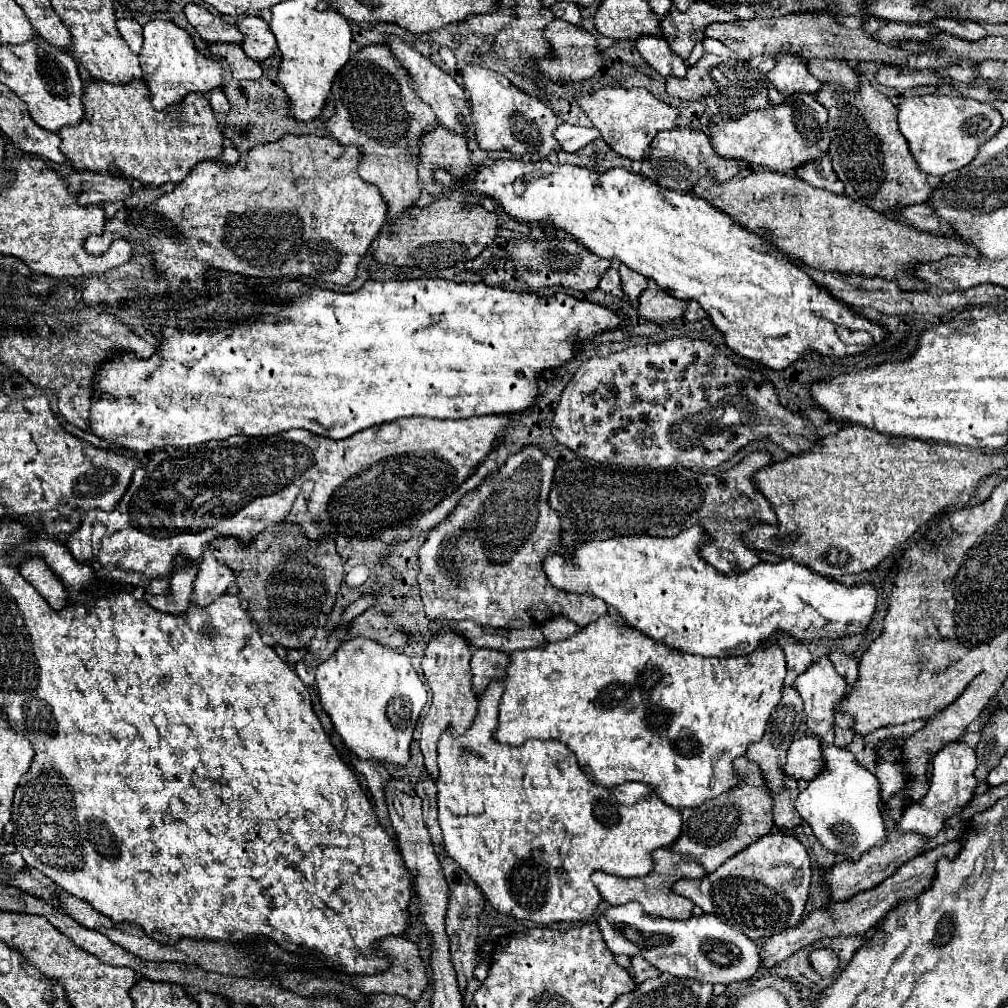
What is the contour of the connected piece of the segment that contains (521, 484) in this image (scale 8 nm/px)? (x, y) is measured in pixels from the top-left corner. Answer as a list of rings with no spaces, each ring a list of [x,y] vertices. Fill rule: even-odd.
[[[526,445],[508,457],[502,469],[492,477],[484,479],[484,483],[458,503],[458,507],[430,533],[426,543],[418,551],[420,573],[418,585],[424,601],[424,609],[430,621],[444,619],[470,619],[480,627],[492,629],[522,629],[522,627],[542,627],[548,619],[556,615],[564,615],[586,627],[596,621],[602,613],[606,613],[606,603],[588,593],[572,595],[554,589],[546,581],[546,573],[542,569],[542,561],[546,555],[560,551],[560,519],[558,513],[548,505],[548,493],[552,487],[552,477],[556,471],[556,461],[544,453],[538,445]]]

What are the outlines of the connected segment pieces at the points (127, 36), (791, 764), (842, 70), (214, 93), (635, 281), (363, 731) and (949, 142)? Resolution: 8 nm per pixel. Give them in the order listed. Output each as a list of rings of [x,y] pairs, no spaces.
[[[124,17],[124,19],[118,19],[116,21],[116,27],[118,27],[120,35],[124,37],[124,41],[128,43],[128,47],[134,53],[138,53],[140,47],[142,47],[142,25],[136,19]]]
[[[812,735],[800,737],[790,743],[786,763],[782,765],[782,771],[788,777],[794,779],[806,779],[810,781],[822,771],[822,753],[820,753],[820,741]]]
[[[810,59],[808,63],[810,73],[818,77],[822,83],[838,83],[844,85],[846,91],[854,91],[858,87],[858,77],[852,67],[848,67],[846,61],[836,59]]]
[[[212,89],[212,91],[208,93],[208,101],[210,101],[210,105],[212,105],[212,109],[214,109],[214,111],[226,113],[226,111],[230,109],[228,99],[226,99],[226,95],[222,93],[222,89]]]
[[[620,265],[618,271],[620,271],[620,281],[622,281],[624,295],[630,297],[630,299],[636,299],[642,293],[642,289],[646,289],[646,277],[642,277],[640,273],[634,273],[626,265]]]
[[[348,639],[318,665],[316,687],[324,711],[354,757],[408,767],[412,733],[428,699],[426,685],[408,655],[370,639]]]
[[[924,95],[908,97],[900,103],[898,125],[910,145],[912,157],[918,161],[918,167],[928,175],[942,177],[944,173],[958,171],[970,163],[976,157],[978,147],[992,139],[1004,127],[1004,121],[988,103],[958,95]]]

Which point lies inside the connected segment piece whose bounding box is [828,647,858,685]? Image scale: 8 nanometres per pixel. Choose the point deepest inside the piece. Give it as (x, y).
(843, 663)

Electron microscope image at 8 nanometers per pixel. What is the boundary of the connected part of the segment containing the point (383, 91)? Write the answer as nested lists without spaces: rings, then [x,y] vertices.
[[[366,45],[340,69],[330,89],[334,115],[326,121],[330,135],[344,147],[358,145],[362,151],[358,173],[376,185],[388,203],[388,217],[394,219],[402,209],[420,197],[416,175],[418,133],[436,125],[434,111],[410,87],[406,71],[396,63],[386,45]]]

